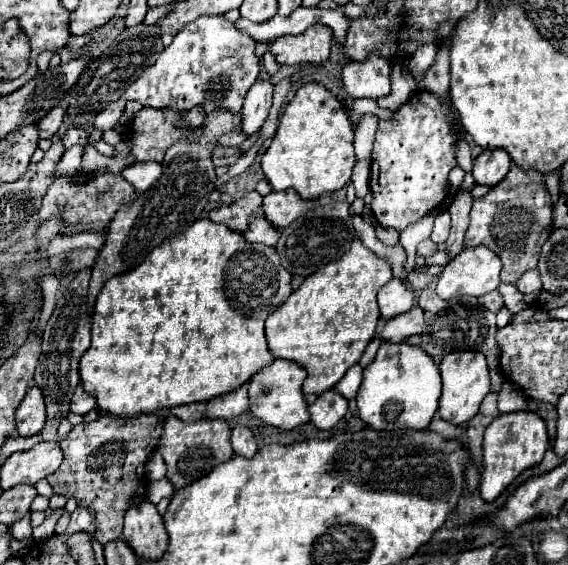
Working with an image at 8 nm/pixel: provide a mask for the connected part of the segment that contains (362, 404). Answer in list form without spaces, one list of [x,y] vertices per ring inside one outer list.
[[[381,343],[377,357],[363,371],[363,383],[357,393],[359,417],[375,431],[427,429],[441,397],[441,375],[433,359],[407,343]]]

